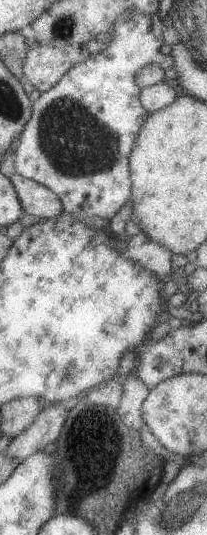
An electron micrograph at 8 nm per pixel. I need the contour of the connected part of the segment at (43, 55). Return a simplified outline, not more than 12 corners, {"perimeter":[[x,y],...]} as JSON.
{"perimeter":[[39,43],[23,75],[42,93],[89,55],[81,45]]}

